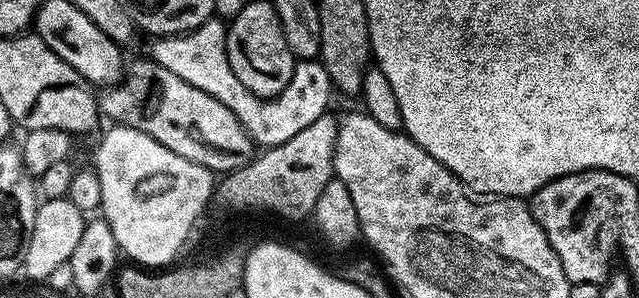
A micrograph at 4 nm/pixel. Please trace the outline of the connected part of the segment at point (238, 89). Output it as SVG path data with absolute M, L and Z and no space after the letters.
M210 19L190 33L157 37L151 53L152 60L167 67L167 71L179 75L179 79L191 83L191 87L199 87L199 91L219 99L219 103L223 103L223 107L227 107L227 111L231 111L231 115L243 123L247 135L257 147L287 143L287 139L299 135L303 127L311 127L315 119L327 112L330 108L329 96L334 96L335 90L320 60L298 60L291 75L291 83L283 87L281 94L277 97L260 97L239 83L235 71L231 71L231 63L227 63L226 28L224 20Z

